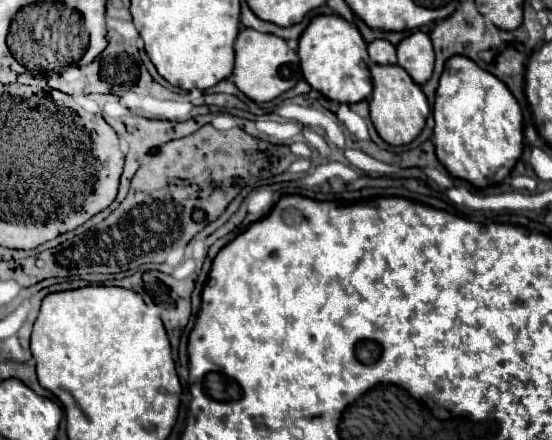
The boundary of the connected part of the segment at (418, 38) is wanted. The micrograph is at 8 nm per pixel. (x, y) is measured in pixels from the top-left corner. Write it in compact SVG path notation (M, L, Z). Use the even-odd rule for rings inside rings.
M414 32L406 36L398 46L398 64L414 78L414 82L424 84L434 70L434 50L428 34Z

